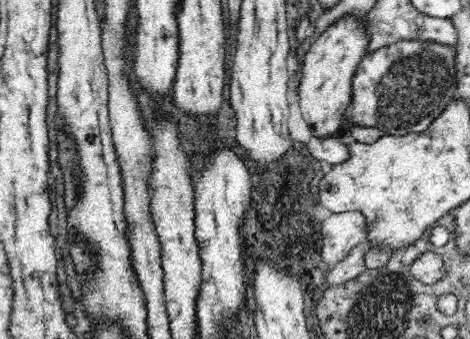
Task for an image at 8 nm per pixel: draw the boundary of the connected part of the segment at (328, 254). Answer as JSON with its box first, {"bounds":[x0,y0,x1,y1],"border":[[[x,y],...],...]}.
{"bounds":[321,211,368,265],"border":[[[359,211],[329,213],[321,225],[322,259],[328,265],[342,261],[352,247],[368,245],[368,228]]]}

